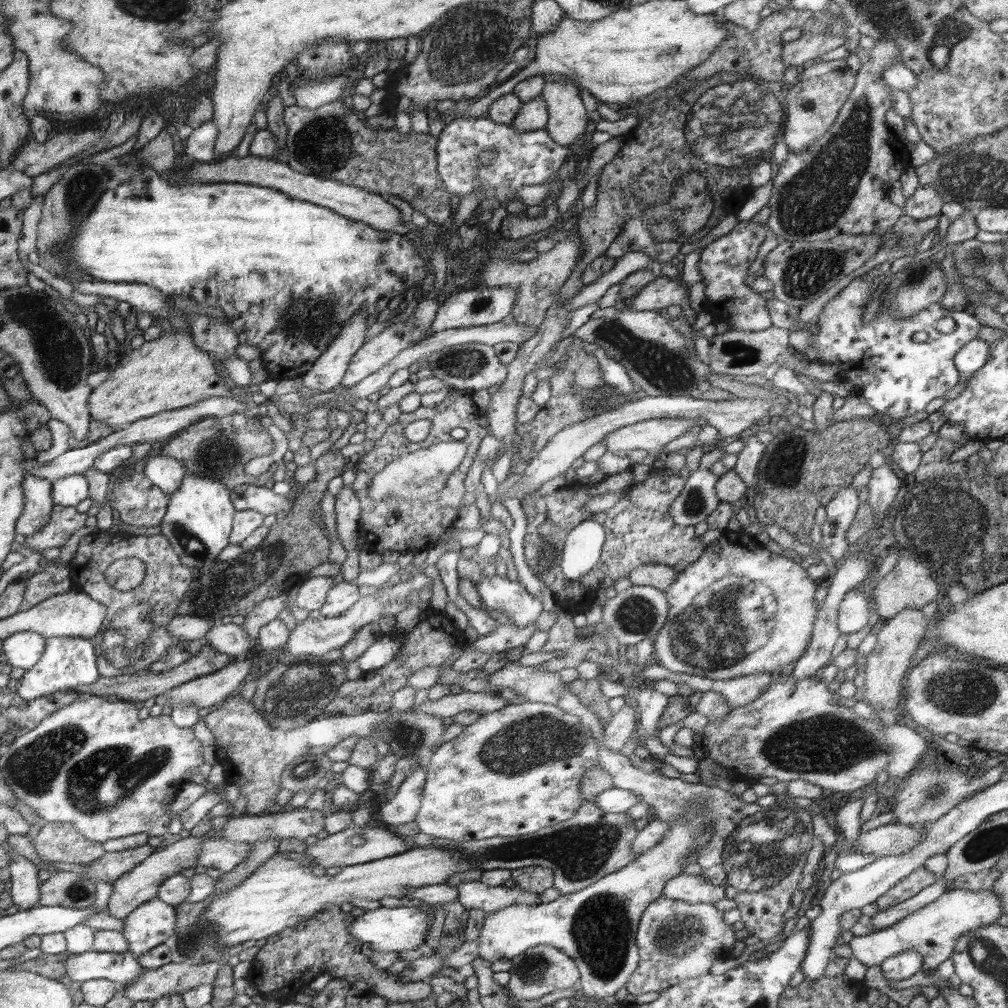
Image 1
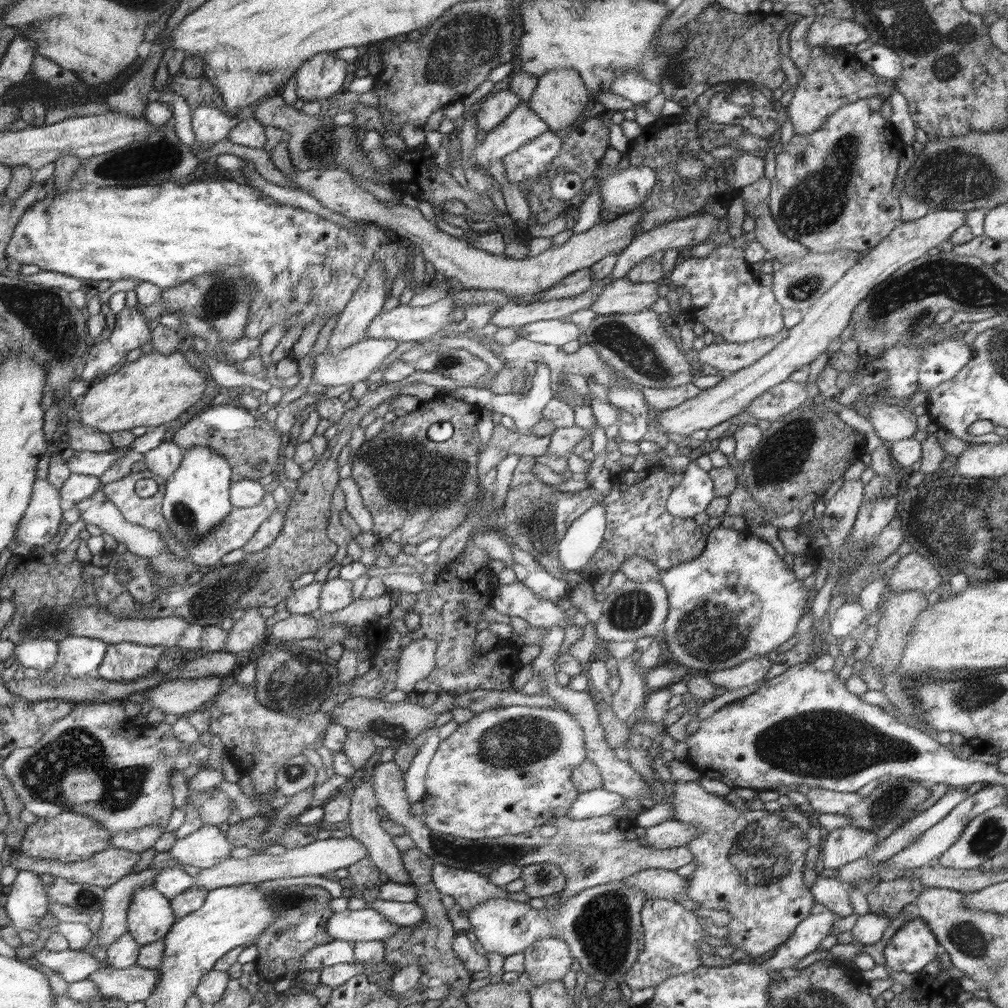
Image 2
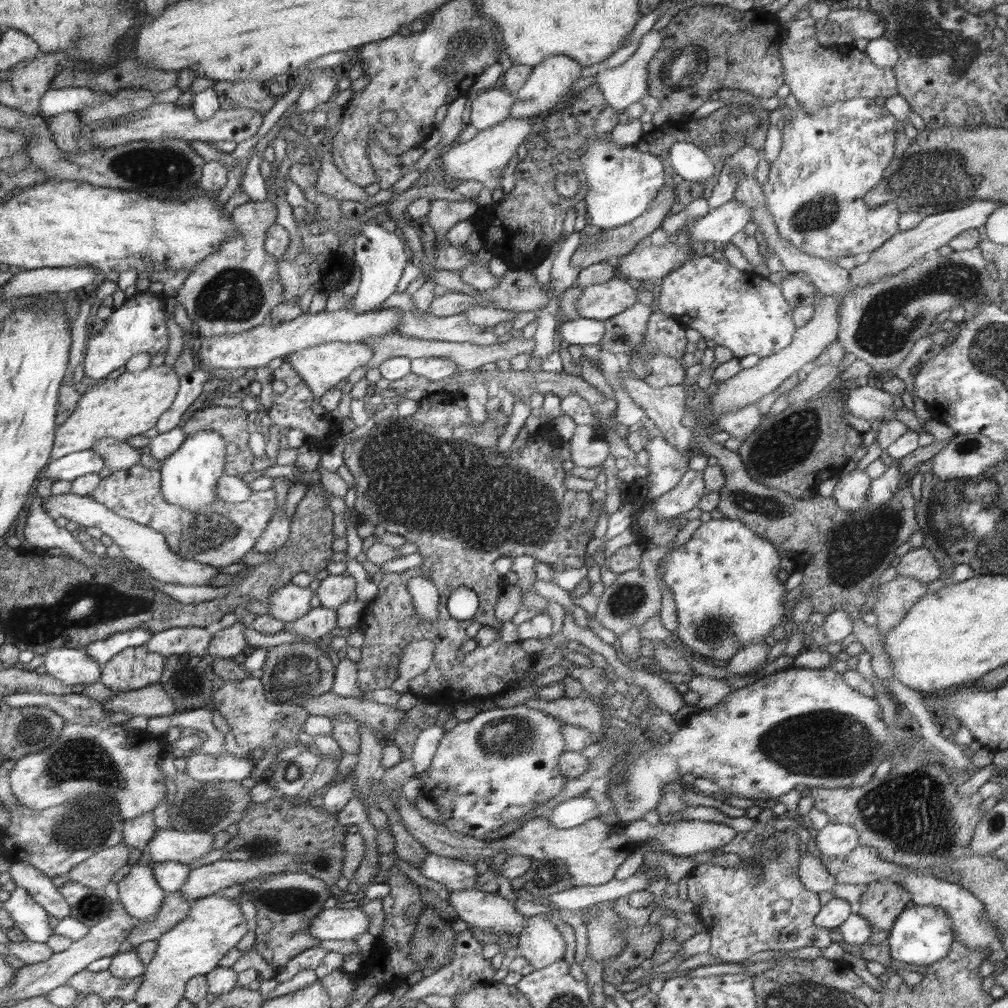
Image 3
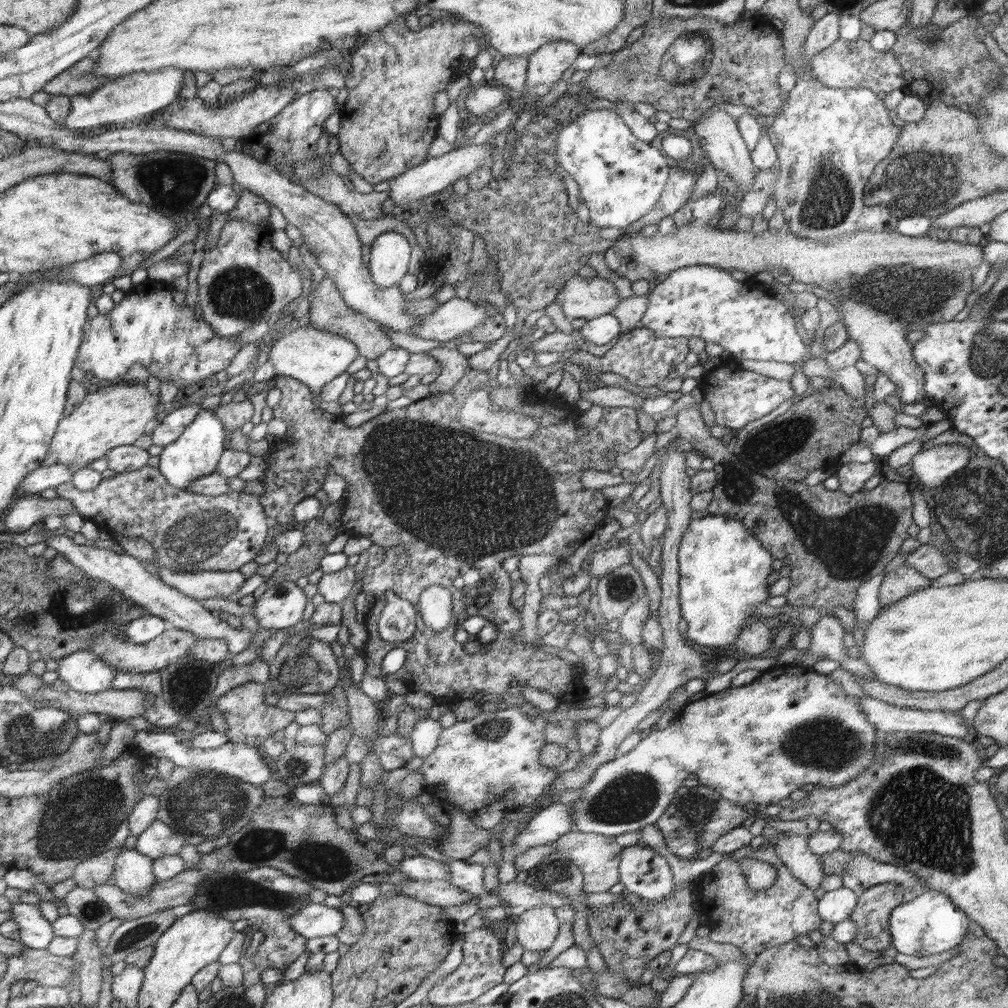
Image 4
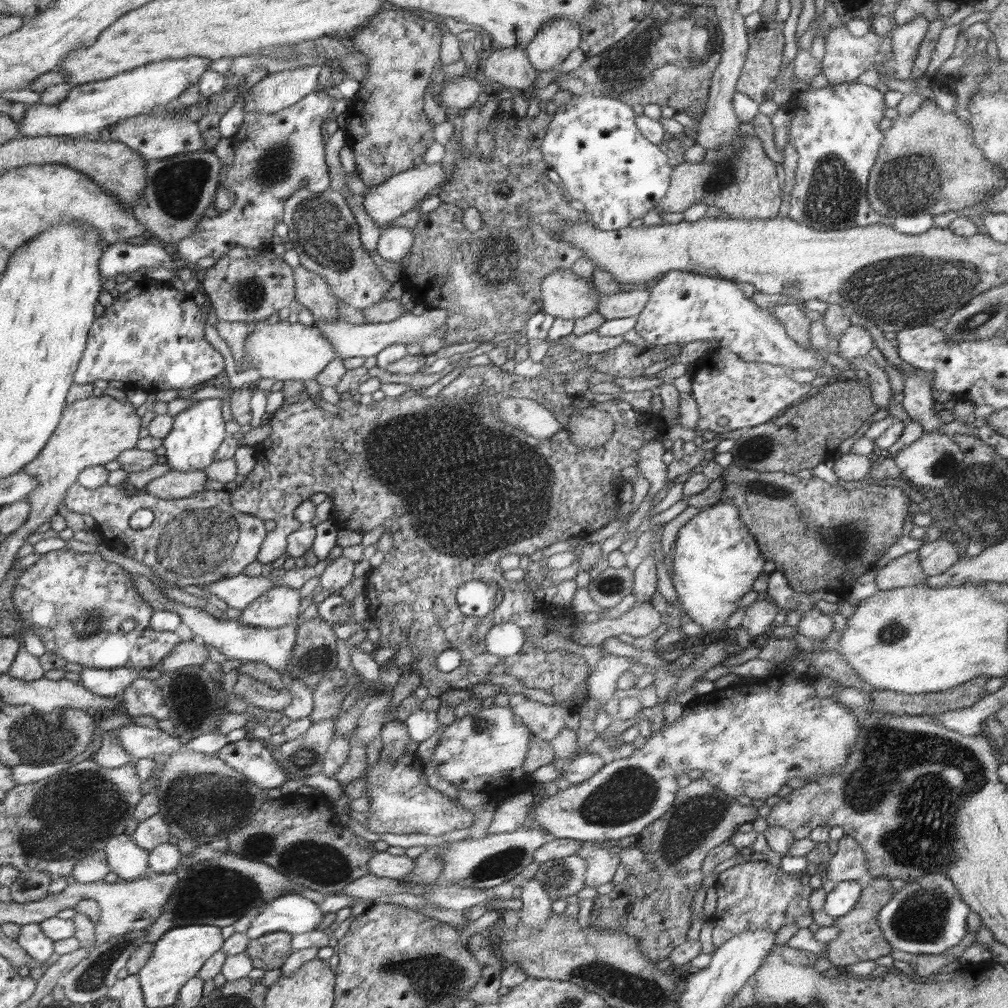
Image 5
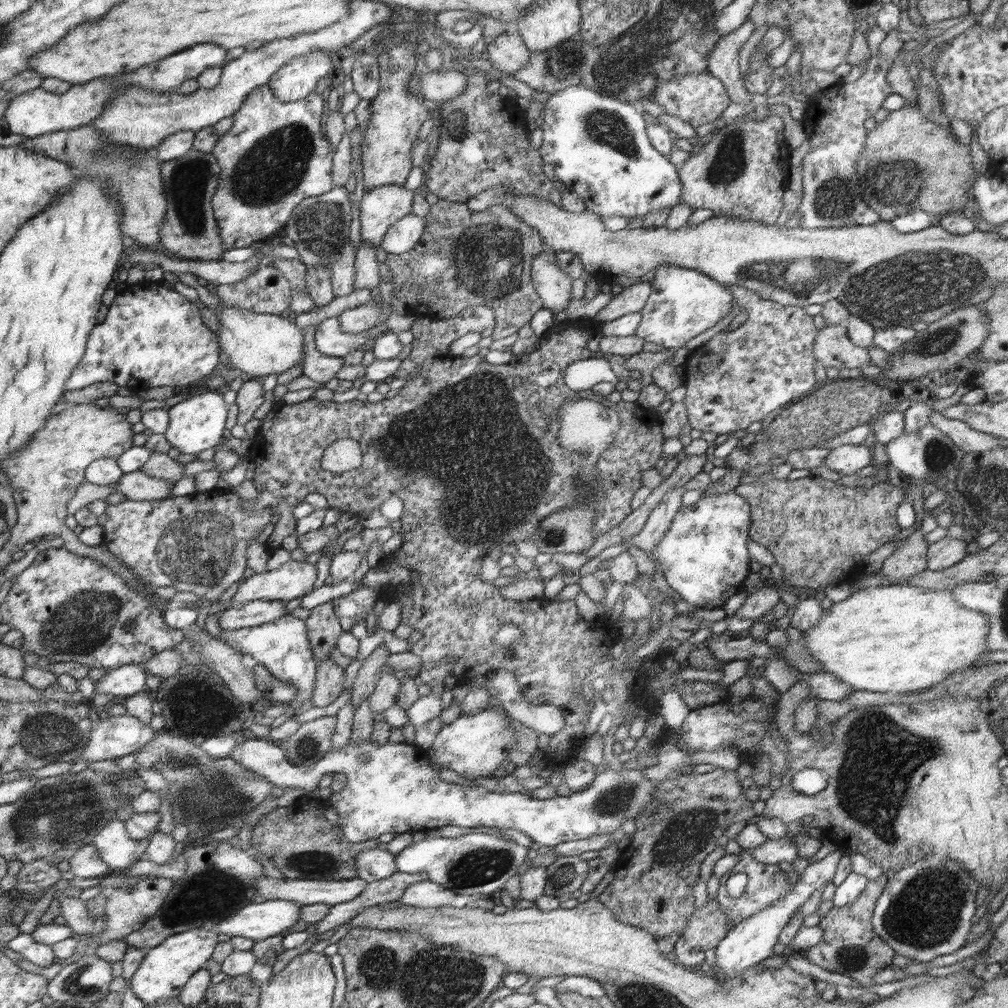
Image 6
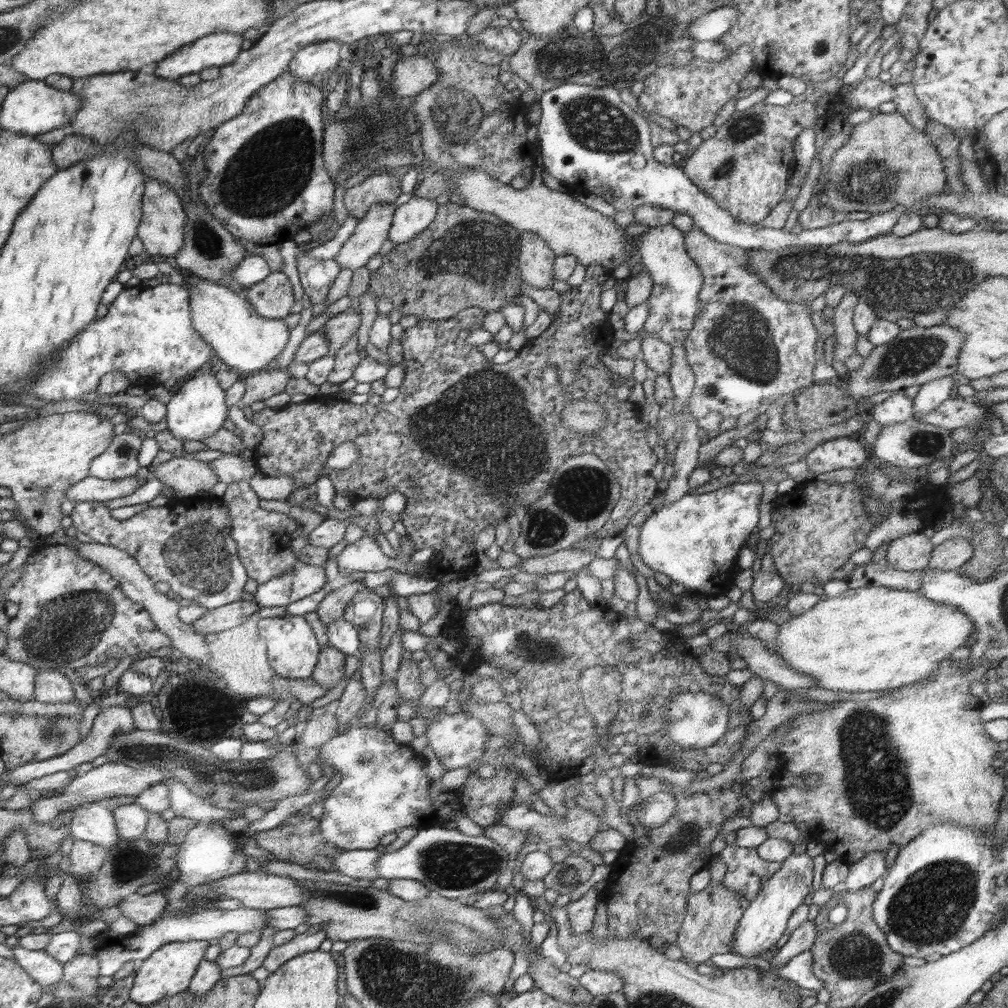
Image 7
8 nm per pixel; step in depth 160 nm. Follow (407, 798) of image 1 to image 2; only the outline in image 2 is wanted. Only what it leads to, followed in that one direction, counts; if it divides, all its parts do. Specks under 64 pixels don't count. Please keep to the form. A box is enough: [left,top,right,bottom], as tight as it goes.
[403,727,440,803]

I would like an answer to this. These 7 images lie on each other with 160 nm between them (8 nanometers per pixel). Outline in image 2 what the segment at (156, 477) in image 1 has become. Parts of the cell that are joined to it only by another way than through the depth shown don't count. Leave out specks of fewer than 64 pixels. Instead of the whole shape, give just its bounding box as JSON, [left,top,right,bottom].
[143,441,183,483]

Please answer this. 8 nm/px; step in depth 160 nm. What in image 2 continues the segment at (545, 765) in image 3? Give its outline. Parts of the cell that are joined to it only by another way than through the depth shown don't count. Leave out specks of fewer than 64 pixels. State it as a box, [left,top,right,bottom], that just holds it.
[418,705,587,840]

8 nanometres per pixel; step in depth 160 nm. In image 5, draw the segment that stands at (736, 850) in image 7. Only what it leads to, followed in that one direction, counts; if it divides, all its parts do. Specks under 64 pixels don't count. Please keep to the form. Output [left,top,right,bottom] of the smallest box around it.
[711,861,813,947]

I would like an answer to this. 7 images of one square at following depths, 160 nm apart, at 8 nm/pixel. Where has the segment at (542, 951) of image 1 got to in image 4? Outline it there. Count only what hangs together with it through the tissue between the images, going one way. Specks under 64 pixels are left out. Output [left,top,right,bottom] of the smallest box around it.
[515,906,561,950]

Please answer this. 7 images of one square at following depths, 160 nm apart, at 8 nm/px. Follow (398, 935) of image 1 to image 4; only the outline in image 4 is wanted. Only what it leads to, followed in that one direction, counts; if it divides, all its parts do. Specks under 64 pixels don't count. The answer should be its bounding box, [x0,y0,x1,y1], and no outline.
[289,903,348,938]

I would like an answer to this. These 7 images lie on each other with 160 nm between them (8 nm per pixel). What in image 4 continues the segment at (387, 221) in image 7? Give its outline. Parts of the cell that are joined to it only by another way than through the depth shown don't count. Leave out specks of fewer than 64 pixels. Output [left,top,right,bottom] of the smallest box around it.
[389,143,495,213]

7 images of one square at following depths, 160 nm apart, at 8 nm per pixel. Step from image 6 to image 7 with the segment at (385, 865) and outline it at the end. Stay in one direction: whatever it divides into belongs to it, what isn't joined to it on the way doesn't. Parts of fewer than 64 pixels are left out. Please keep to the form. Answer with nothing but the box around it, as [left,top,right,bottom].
[331,849,382,881]

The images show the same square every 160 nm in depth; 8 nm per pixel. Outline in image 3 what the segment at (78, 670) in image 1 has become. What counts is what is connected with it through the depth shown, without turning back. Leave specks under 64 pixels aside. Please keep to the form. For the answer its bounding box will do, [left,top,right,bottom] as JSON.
[84,629,154,665]

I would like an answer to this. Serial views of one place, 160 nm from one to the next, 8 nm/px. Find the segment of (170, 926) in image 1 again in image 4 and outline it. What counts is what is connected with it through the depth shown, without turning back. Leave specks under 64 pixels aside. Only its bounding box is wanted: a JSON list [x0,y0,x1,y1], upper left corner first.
[115,845,157,896]

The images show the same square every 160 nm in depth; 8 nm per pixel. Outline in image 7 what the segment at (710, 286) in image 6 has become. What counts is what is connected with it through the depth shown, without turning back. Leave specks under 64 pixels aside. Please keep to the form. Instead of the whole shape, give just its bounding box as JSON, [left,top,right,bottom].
[638,224,703,347]

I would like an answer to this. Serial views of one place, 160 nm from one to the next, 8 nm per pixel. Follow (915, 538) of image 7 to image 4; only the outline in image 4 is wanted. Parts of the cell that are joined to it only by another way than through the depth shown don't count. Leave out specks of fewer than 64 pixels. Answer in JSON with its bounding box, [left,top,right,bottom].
[878,564,929,608]

